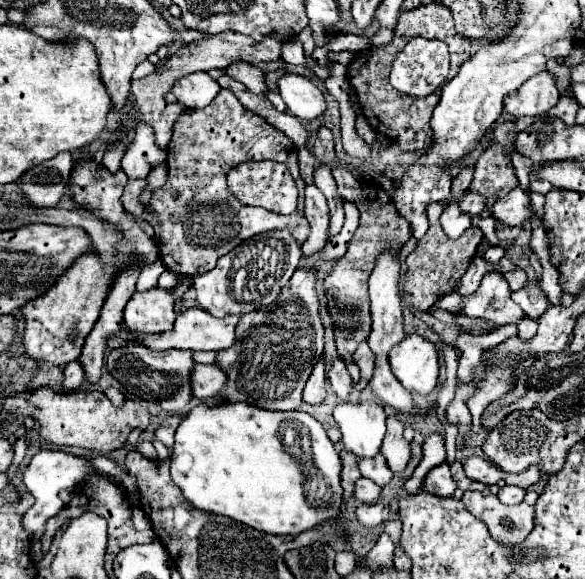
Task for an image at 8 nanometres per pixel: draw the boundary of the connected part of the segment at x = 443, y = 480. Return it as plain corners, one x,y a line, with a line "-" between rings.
440,464
436,466
434,470
430,470
424,478
424,490
434,494
434,496
440,496
440,498
452,498
454,496
454,490
456,490
456,484
450,476
450,470
448,470
448,464

